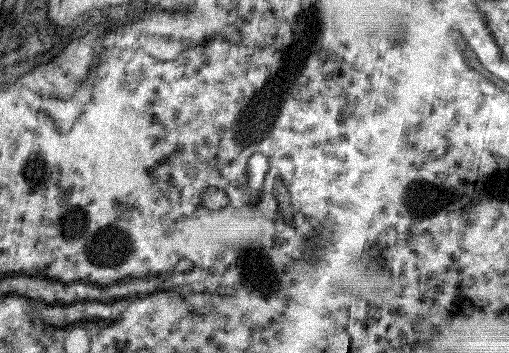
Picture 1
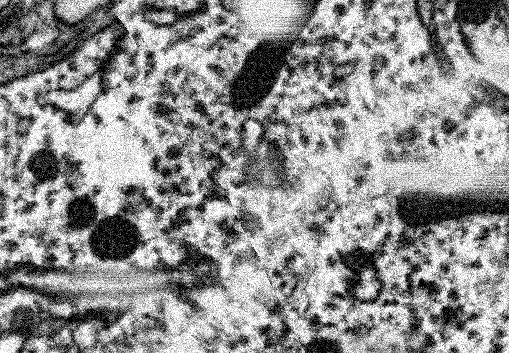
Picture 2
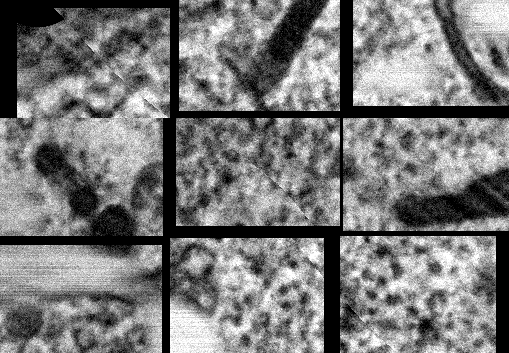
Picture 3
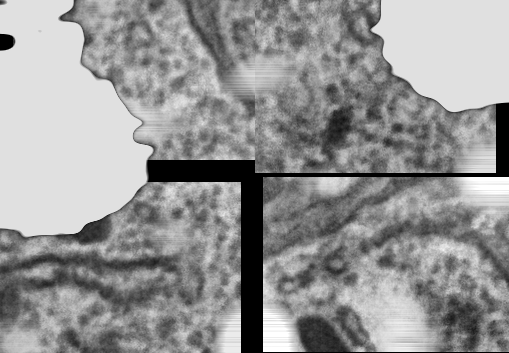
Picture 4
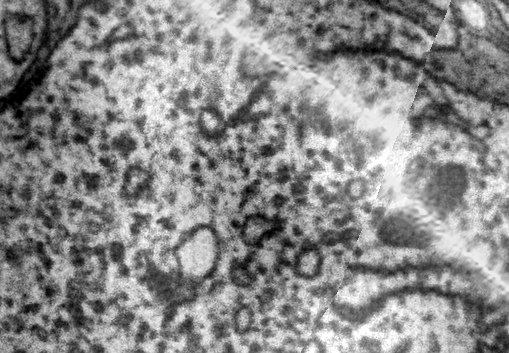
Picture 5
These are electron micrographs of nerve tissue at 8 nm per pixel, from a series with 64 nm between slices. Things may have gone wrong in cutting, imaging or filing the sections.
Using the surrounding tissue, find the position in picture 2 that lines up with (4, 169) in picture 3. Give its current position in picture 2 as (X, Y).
(1, 177)

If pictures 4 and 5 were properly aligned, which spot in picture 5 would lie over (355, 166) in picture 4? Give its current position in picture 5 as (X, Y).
(141, 325)

